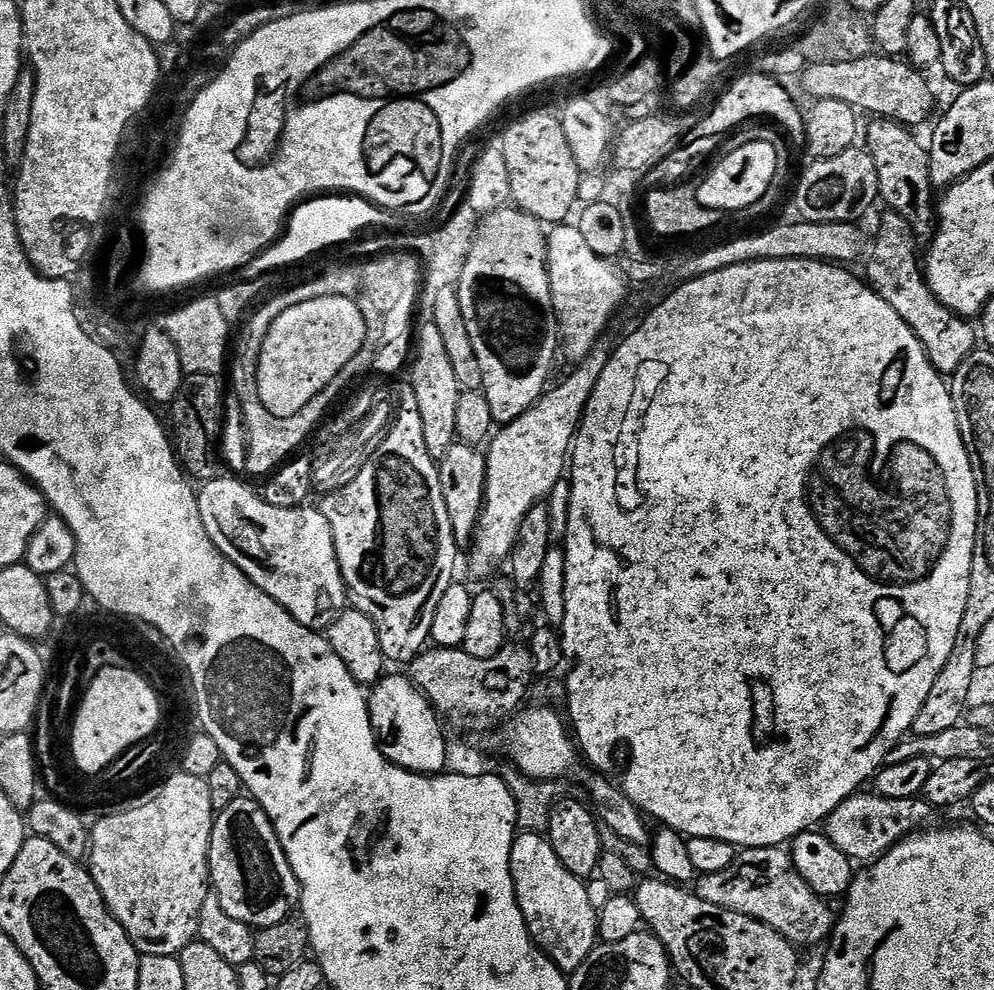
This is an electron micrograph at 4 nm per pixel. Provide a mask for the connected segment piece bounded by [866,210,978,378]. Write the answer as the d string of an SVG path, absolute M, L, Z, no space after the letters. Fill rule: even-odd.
M888 210L880 220L880 229L876 232L876 245L872 248L872 257L868 260L866 283L874 289L898 313L898 318L914 330L918 342L926 350L926 358L945 378L955 376L970 354L978 347L978 332L972 329L973 321L955 315L930 290L928 277L922 267L922 256L916 253L918 241L910 222L902 214Z

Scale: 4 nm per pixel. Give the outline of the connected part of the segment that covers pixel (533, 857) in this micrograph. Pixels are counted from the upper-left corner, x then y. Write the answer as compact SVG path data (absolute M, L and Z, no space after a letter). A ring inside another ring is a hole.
M521 831L512 844L510 854L510 870L516 891L516 901L522 910L522 918L528 927L528 933L541 952L545 952L552 961L566 974L574 973L588 955L598 946L596 934L596 911L590 906L590 894L587 883L581 877L570 874L562 862L558 862L558 854L554 854L554 846L550 846L547 835L539 832Z

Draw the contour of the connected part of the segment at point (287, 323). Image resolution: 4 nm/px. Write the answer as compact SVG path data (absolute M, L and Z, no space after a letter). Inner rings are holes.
M351 296L314 298L310 302L290 306L286 314L278 314L262 346L257 374L258 394L262 398L262 406L266 406L266 410L270 410L270 414L278 418L299 416L303 407L315 395L326 390L336 375L345 371L355 361L357 354L362 350L365 338L366 322L362 318L362 310L358 310Z

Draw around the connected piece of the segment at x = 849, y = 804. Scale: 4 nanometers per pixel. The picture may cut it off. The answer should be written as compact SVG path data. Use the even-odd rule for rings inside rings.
M861 790L846 798L846 802L828 815L822 831L838 850L842 850L842 854L867 866L874 860L881 860L895 844L902 843L913 832L927 829L933 823L932 815L932 805L923 798L886 798L872 790Z

